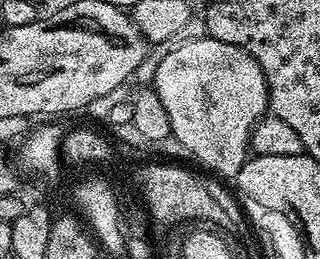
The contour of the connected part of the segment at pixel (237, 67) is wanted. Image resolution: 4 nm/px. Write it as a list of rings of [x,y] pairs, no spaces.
[[[202,39],[187,40],[184,44],[176,43],[172,52],[165,53],[155,68],[153,87],[161,98],[161,106],[165,106],[165,114],[169,114],[171,136],[179,139],[180,146],[185,151],[192,152],[209,171],[234,178],[249,158],[252,128],[268,111],[267,83],[263,78],[263,71],[248,52],[220,40]]]

